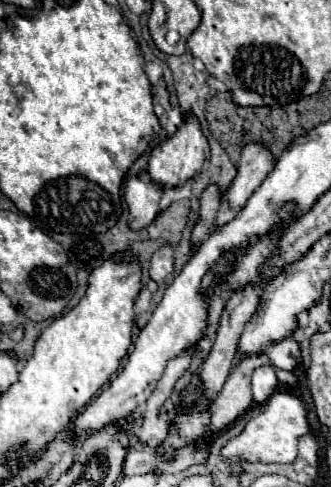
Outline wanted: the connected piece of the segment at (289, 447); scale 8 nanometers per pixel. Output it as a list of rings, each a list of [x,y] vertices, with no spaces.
[[[277,392],[267,400],[263,412],[259,416],[251,418],[245,424],[245,428],[241,430],[241,434],[231,438],[221,448],[221,458],[229,464],[237,464],[237,462],[291,464],[297,458],[297,440],[307,432],[309,432],[309,424],[307,424],[305,404],[293,394]]]

